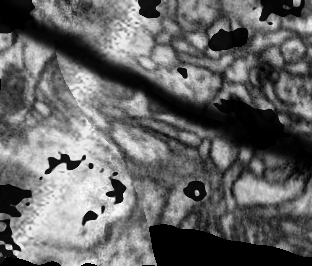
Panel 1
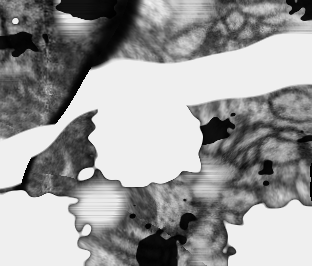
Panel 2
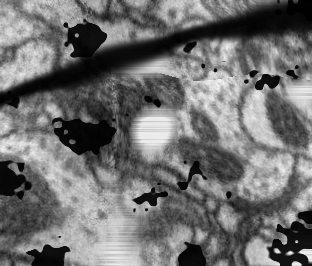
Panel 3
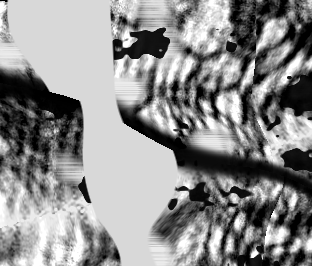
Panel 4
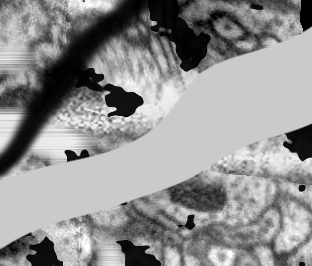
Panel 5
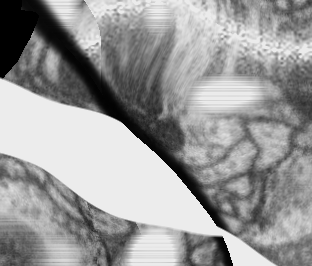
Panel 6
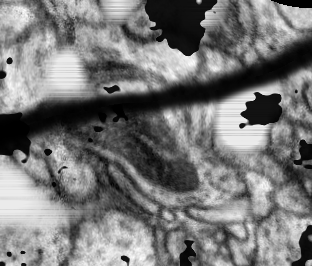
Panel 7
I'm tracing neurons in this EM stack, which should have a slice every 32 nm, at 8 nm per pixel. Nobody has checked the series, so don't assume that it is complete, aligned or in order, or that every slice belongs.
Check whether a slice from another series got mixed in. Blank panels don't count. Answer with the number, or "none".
none

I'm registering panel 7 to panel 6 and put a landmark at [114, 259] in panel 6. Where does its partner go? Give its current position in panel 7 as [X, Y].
[82, 237]

